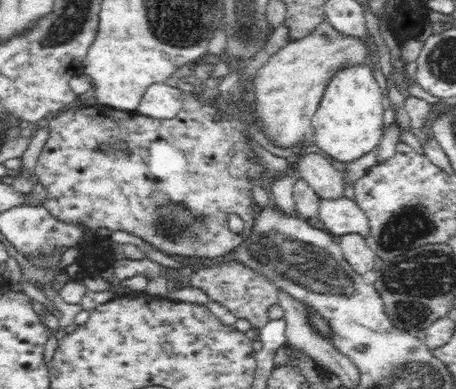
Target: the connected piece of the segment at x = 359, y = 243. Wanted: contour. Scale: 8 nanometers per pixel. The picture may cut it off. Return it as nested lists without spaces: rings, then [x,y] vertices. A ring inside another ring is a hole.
[[[354,233],[342,235],[339,237],[339,246],[343,258],[358,275],[363,275],[373,269],[375,253],[366,238]]]

